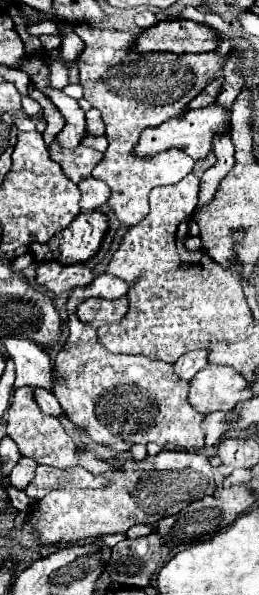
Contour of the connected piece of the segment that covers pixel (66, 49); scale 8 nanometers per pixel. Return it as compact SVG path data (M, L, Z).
M66 23L58 25L58 35L62 37L62 47L60 47L60 59L62 61L76 61L78 55L82 53L82 39L74 33L74 27L66 27Z

